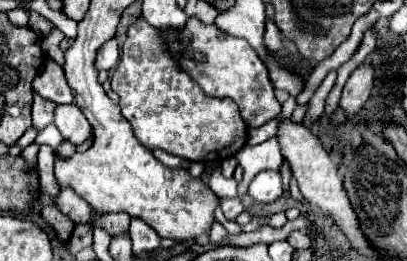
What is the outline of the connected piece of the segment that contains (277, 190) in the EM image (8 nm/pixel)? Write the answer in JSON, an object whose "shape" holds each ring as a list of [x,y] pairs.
{"shape":[[[262,171],[254,177],[254,181],[250,183],[248,195],[256,201],[256,203],[272,203],[282,195],[282,181],[280,181],[280,173],[278,171]]]}

